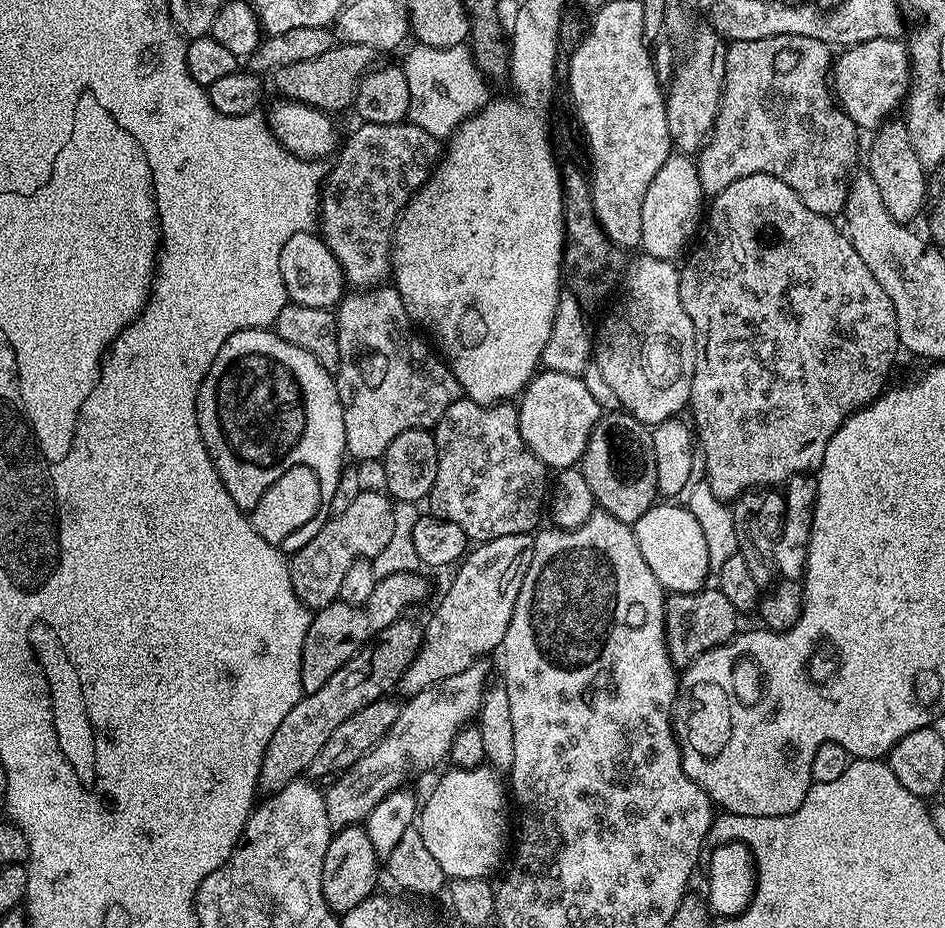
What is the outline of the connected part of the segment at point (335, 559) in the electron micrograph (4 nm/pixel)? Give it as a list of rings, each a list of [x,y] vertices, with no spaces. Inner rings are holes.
[[[360,491],[354,503],[337,516],[329,515],[322,530],[306,542],[298,551],[291,553],[288,569],[298,598],[309,610],[319,610],[333,603],[338,597],[339,586],[346,570],[356,560],[373,558],[389,546],[398,522],[394,500],[384,492]]]

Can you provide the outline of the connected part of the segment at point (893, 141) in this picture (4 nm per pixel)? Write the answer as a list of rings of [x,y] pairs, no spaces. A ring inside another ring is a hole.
[[[889,119],[875,129],[873,136],[876,137],[868,148],[866,170],[870,178],[874,178],[874,186],[878,186],[878,194],[886,210],[900,224],[911,225],[912,219],[924,208],[924,199],[928,196],[928,184],[924,181],[926,170],[922,162],[918,162],[918,154],[914,154],[907,123],[903,119],[896,119]]]

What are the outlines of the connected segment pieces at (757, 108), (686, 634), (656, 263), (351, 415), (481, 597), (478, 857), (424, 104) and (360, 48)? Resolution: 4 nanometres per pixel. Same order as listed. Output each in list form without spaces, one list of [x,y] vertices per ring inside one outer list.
[[[790,34],[758,38],[754,42],[734,40],[727,49],[724,89],[716,121],[694,160],[703,195],[715,198],[730,186],[730,182],[761,172],[786,182],[786,186],[790,186],[790,190],[794,190],[794,194],[798,194],[800,201],[814,210],[814,214],[832,218],[843,213],[844,204],[848,201],[848,168],[857,167],[858,129],[856,123],[838,107],[829,84],[834,67],[833,49],[818,38]]]
[[[705,586],[696,593],[671,593],[664,601],[664,641],[677,670],[691,666],[706,650],[714,650],[737,635],[738,613],[719,587]]]
[[[645,254],[638,255],[636,261],[628,268],[624,276],[624,301],[617,306],[616,312],[612,312],[604,320],[604,329],[598,332],[598,343],[594,348],[594,363],[602,370],[602,375],[607,383],[618,396],[621,409],[635,420],[641,420],[646,425],[655,426],[667,420],[679,417],[680,411],[689,407],[690,382],[694,382],[694,362],[696,361],[696,335],[694,334],[694,322],[690,322],[690,314],[682,306],[680,297],[680,268],[671,260],[663,260]]]
[[[395,286],[351,294],[335,309],[340,367],[334,379],[346,426],[346,452],[356,462],[379,460],[402,431],[431,429],[462,393],[452,369],[414,327]]]
[[[523,532],[477,543],[459,561],[452,585],[445,590],[436,613],[428,620],[428,625],[423,625],[422,643],[414,662],[410,662],[410,666],[400,675],[398,692],[401,692],[401,697],[416,696],[422,690],[434,686],[434,682],[442,682],[442,678],[454,678],[454,674],[462,674],[462,670],[483,661],[488,658],[484,656],[490,655],[491,652],[493,655],[499,649],[500,643],[506,638],[506,630],[514,614],[514,602],[518,602],[518,590],[522,590],[526,570],[530,570],[530,558],[534,558],[534,539],[529,533]]]
[[[491,767],[452,768],[436,784],[418,812],[422,842],[434,854],[445,877],[485,879],[500,864],[508,844],[508,804],[506,784]]]
[[[417,43],[402,61],[406,82],[410,86],[408,120],[437,138],[451,137],[459,124],[480,111],[490,99],[489,81],[472,57],[471,47],[431,48]]]
[[[341,43],[312,60],[294,62],[280,67],[273,73],[272,79],[281,97],[302,102],[332,114],[347,105],[349,107],[355,101],[356,88],[360,85],[360,79],[371,69],[375,63],[374,59],[376,59],[376,53],[370,46]]]

